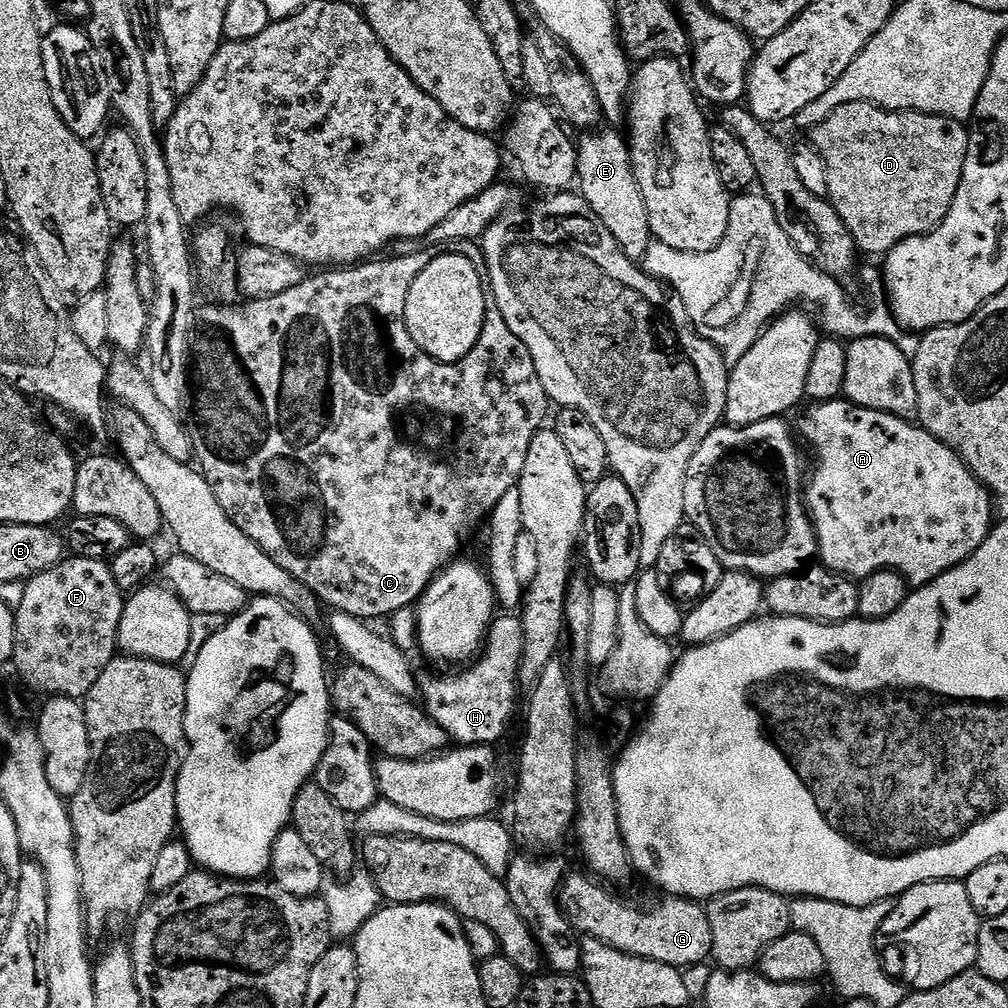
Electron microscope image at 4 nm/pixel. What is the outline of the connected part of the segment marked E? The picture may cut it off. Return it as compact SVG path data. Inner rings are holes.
M592 130L587 133L584 141L579 141L577 154L577 177L578 192L594 210L594 214L610 230L612 237L618 242L618 246L630 259L637 262L643 261L648 253L649 244L653 243L651 224L648 221L646 202L639 192L639 186L635 182L635 174L631 164L631 154L629 152L629 143L623 135L616 132L600 132L601 130Z

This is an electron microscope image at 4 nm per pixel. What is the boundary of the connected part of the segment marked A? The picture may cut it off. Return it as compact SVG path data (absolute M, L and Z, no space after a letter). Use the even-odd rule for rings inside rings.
M847 398L817 403L800 420L800 432L804 435L805 442L812 447L813 454L816 455L816 465L810 468L810 475L807 477L806 487L802 492L802 500L814 529L819 563L838 576L846 576L859 582L875 572L896 572L903 576L913 589L921 588L924 584L934 582L941 574L948 572L954 566L968 560L970 554L974 554L974 550L982 546L982 542L988 537L993 527L994 501L988 489L973 476L972 471L953 448L947 448L941 440L930 435L924 427L908 423L912 422L905 417L891 416L888 412L879 412L873 408L862 408Z

